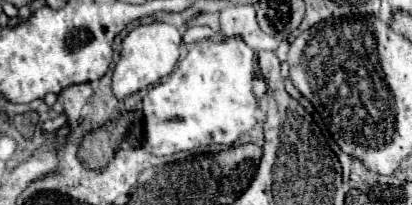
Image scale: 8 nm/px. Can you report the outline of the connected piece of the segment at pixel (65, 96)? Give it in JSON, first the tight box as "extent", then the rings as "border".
{"extent":[58,85,92,127],"border":[[[72,85],[72,87],[66,87],[58,95],[58,101],[62,103],[64,113],[68,117],[68,121],[66,121],[68,127],[72,127],[74,123],[80,121],[80,111],[92,97],[92,91],[88,91],[88,89],[90,89],[88,85]]]}

